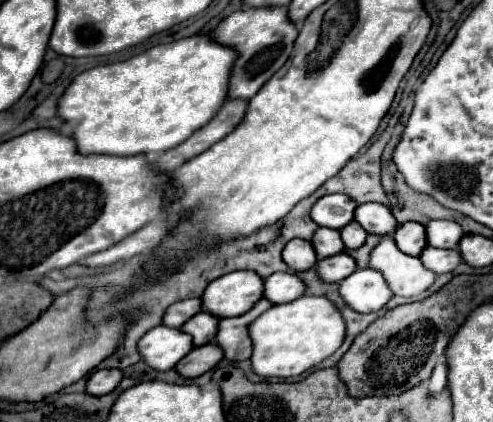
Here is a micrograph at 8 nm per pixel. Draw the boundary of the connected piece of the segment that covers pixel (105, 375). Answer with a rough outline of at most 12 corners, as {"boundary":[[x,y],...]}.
{"boundary":[[100,369],[86,391],[106,395],[122,381],[120,369]]}

